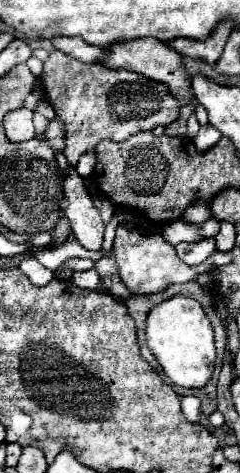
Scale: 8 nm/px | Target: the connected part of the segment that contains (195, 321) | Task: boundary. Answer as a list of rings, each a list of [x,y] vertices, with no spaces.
[[[175,295],[155,305],[145,321],[145,337],[147,347],[155,355],[157,363],[163,367],[165,375],[173,381],[173,385],[203,387],[209,381],[215,365],[213,329],[195,299]]]

